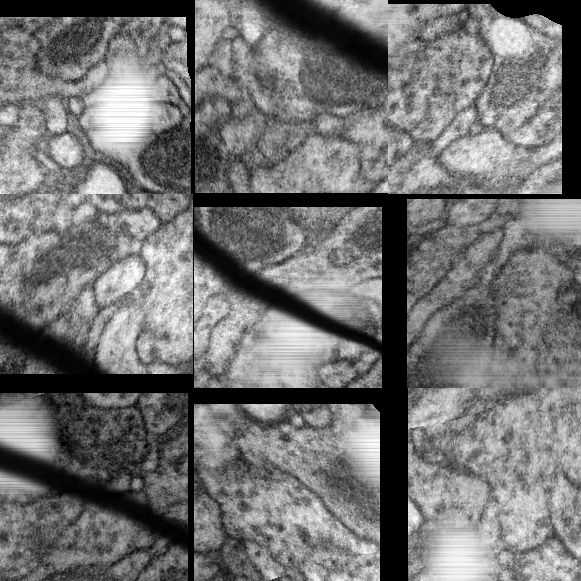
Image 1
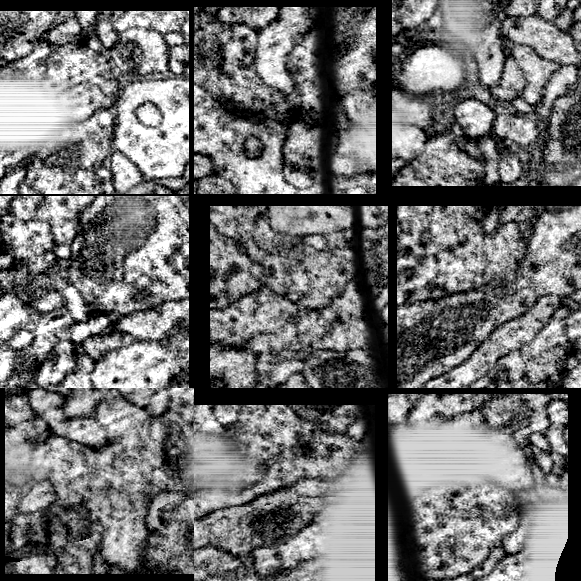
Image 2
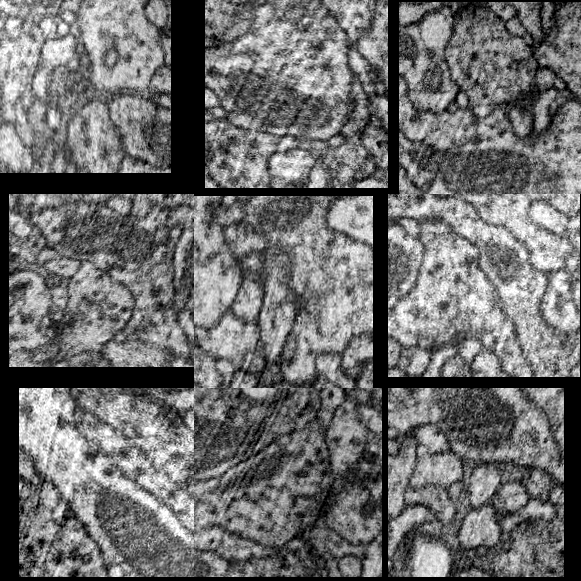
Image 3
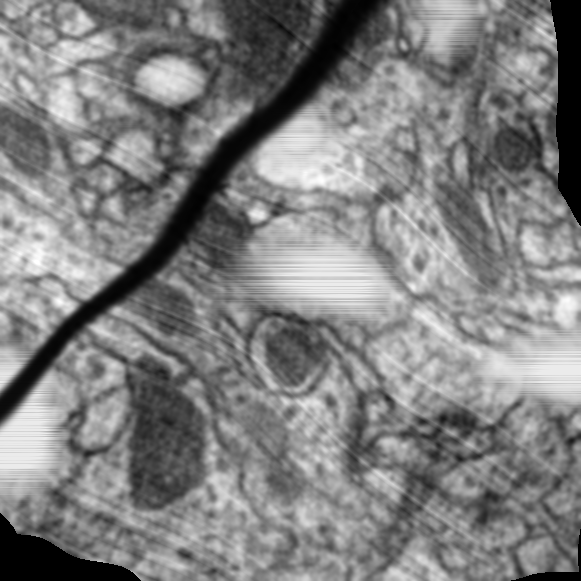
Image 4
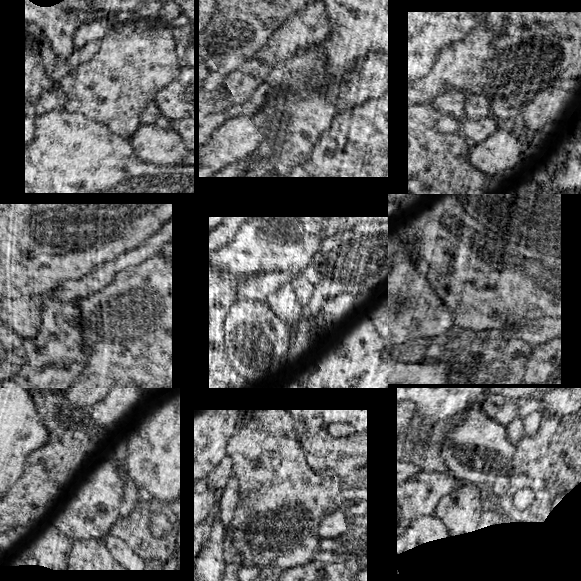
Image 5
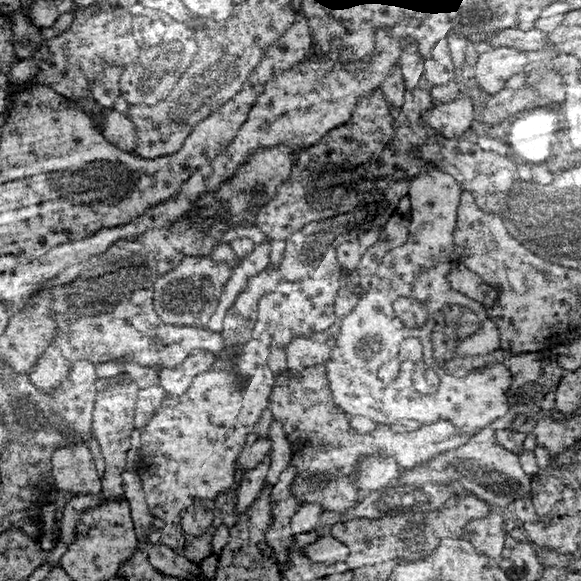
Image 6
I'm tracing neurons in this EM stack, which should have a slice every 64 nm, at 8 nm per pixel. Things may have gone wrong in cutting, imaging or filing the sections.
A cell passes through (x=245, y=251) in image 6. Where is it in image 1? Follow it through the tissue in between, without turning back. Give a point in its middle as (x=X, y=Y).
(x=63, y=215)

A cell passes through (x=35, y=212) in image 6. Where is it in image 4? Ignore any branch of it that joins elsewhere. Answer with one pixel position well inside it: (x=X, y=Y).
(x=160, y=506)

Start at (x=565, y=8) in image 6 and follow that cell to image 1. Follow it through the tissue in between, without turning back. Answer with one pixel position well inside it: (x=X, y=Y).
(x=18, y=81)

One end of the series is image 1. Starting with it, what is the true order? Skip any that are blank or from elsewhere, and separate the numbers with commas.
1, 2, 3, 4, 5, 6

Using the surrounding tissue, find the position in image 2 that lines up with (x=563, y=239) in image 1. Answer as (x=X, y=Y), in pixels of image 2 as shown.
(x=549, y=234)

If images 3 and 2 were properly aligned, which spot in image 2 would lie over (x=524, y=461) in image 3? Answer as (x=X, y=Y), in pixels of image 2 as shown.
(x=537, y=172)

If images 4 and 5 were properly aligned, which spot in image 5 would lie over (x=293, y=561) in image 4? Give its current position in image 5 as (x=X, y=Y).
(x=7, y=335)

